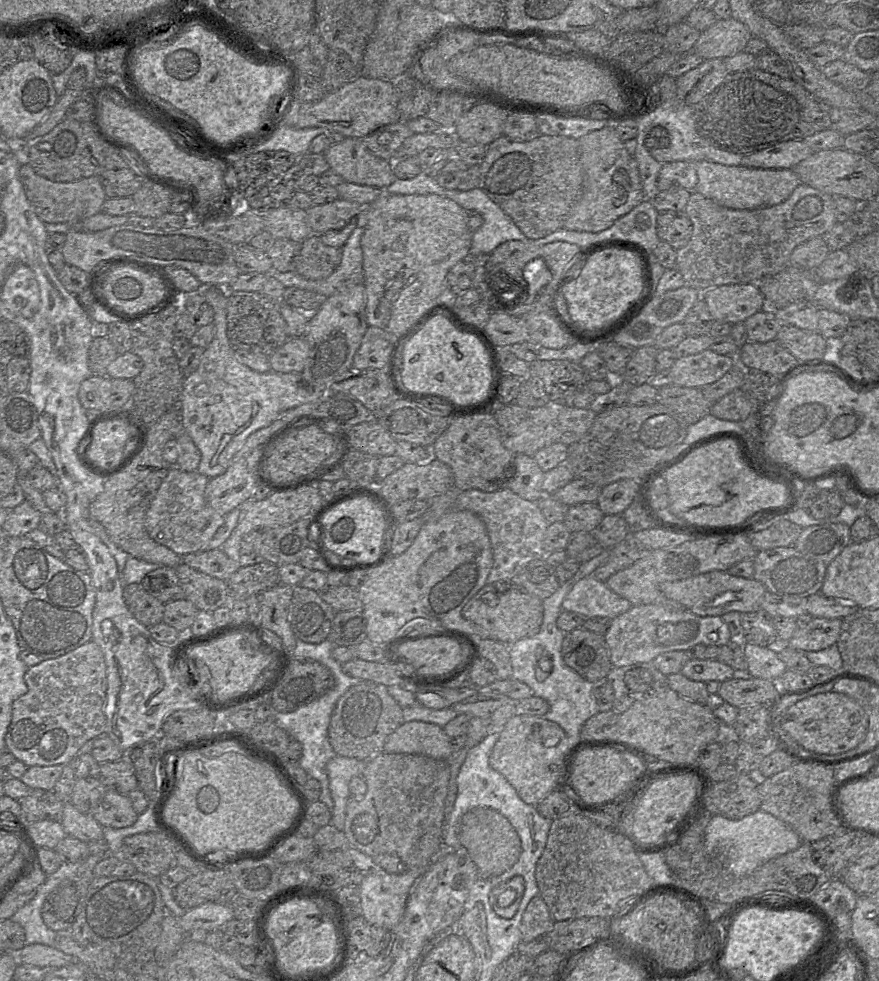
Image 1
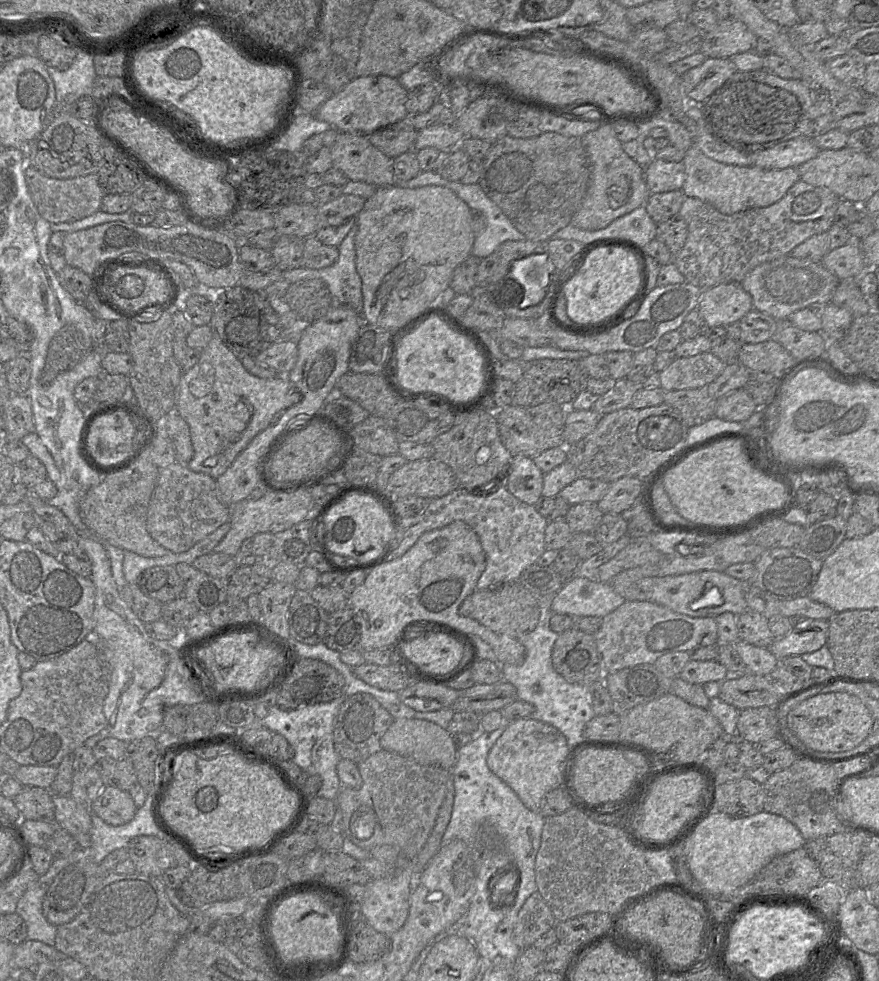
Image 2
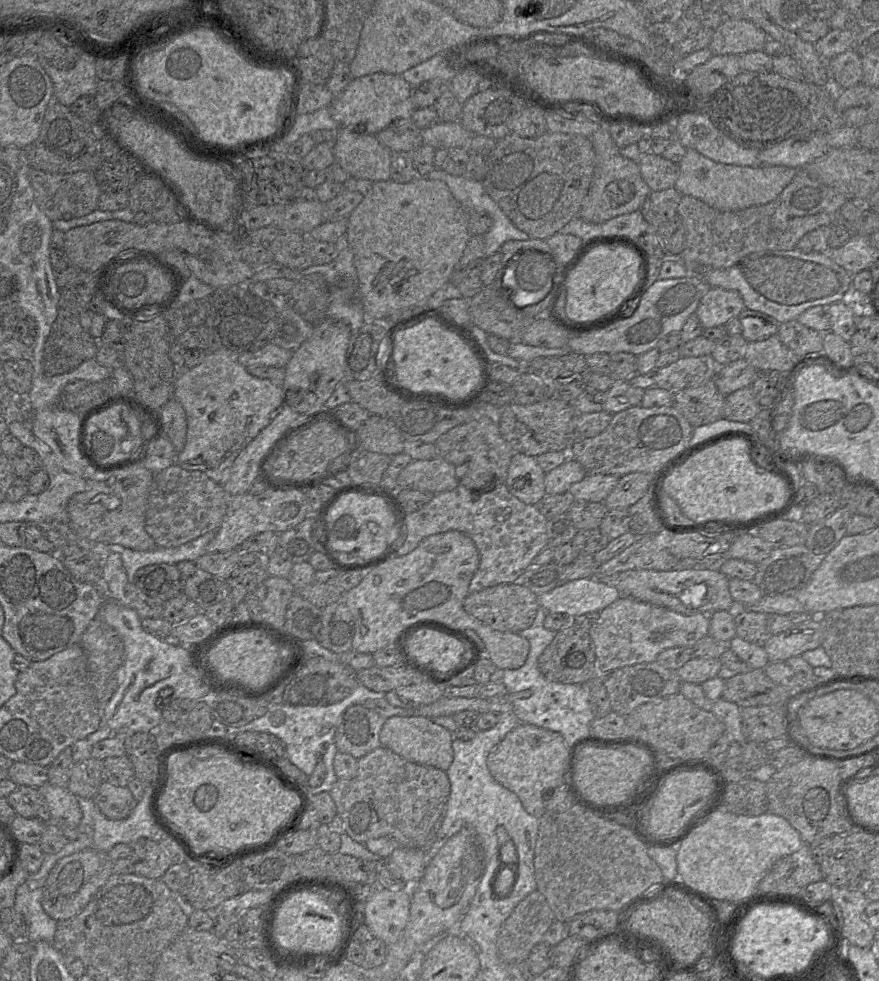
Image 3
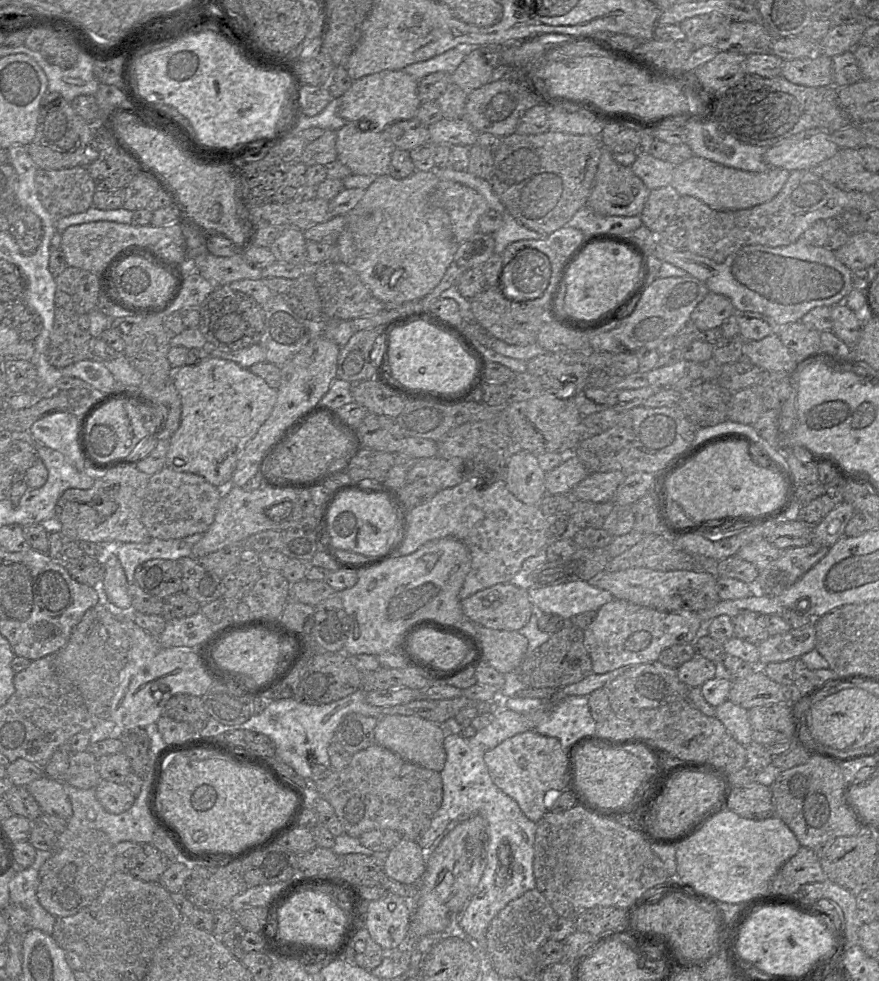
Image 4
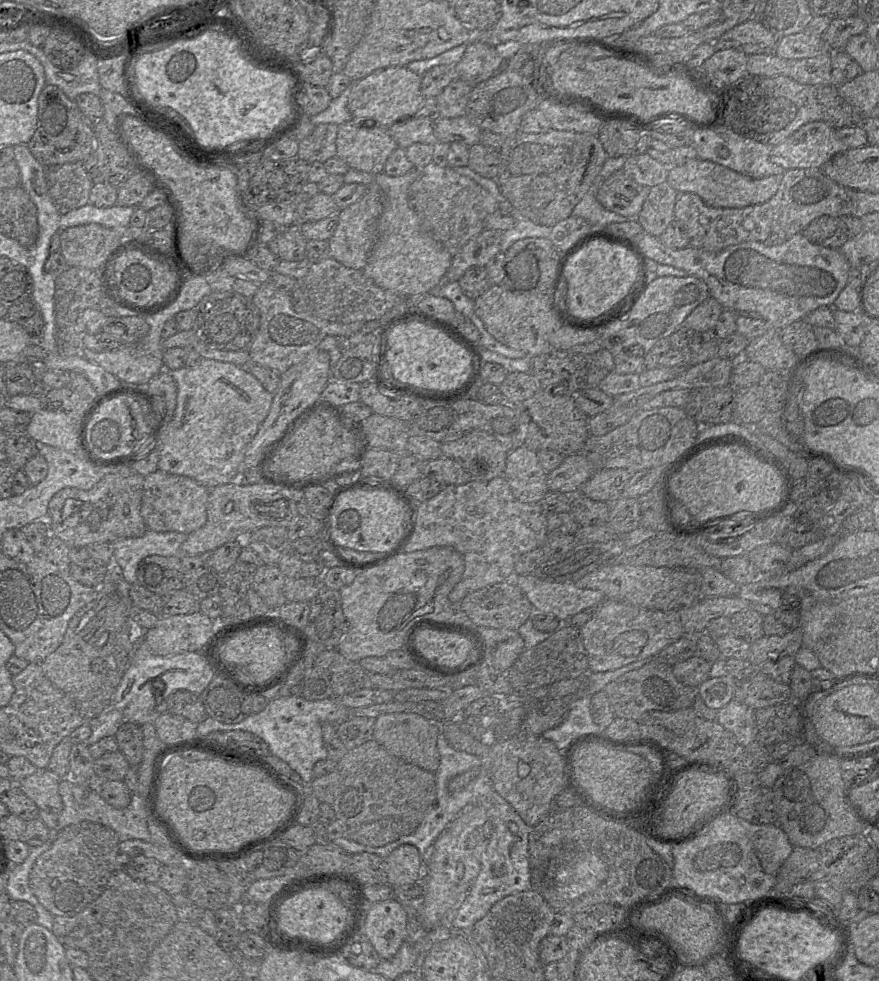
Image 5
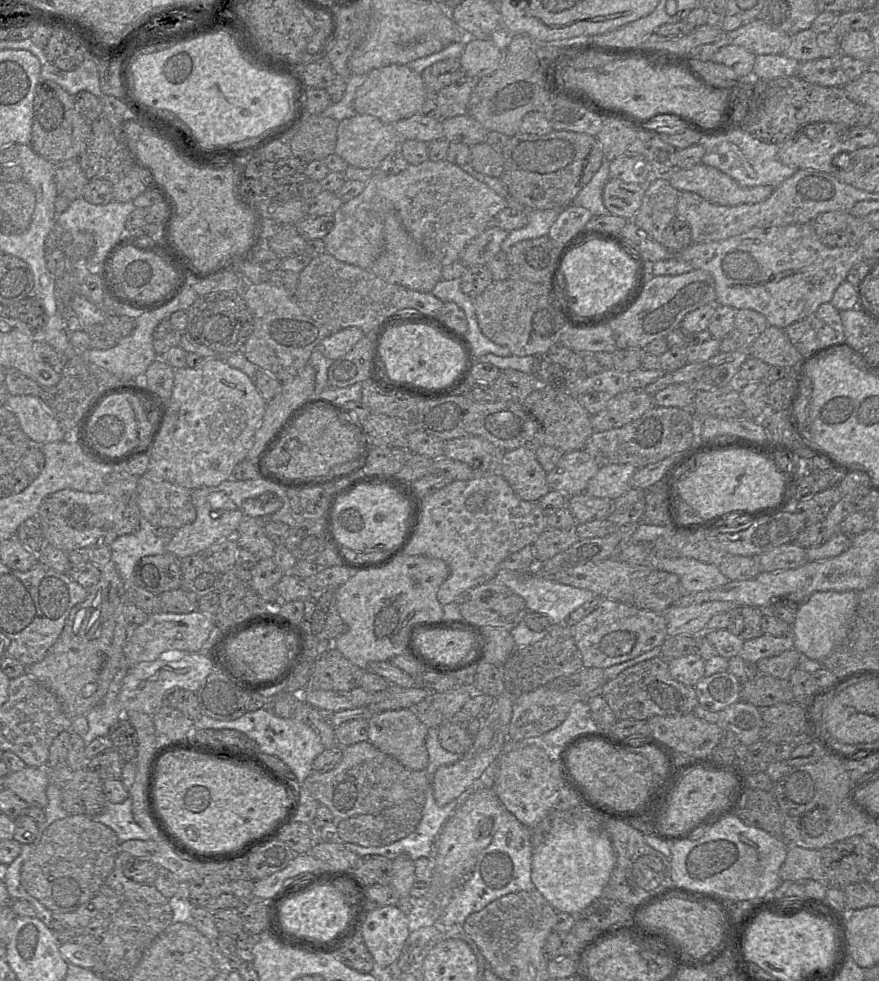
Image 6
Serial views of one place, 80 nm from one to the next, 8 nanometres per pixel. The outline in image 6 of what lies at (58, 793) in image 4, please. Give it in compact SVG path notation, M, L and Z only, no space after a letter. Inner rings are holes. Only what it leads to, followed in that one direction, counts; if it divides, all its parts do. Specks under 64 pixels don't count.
M26 766L5 777L5 787L30 806L45 808L48 804L46 789L49 785L48 769Z

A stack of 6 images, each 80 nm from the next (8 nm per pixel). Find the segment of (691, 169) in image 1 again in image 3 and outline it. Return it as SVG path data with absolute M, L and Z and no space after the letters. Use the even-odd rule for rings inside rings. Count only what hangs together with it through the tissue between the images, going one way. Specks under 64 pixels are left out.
M651 151L641 155L638 165L651 191L674 187L679 176L679 163L674 163Z

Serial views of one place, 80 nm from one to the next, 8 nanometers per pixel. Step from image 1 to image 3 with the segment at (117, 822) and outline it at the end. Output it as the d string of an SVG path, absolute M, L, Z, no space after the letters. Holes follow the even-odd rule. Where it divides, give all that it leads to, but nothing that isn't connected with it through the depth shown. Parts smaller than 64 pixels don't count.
M107 781L101 783L93 799L102 814L112 820L127 817L137 803L127 786L116 786Z

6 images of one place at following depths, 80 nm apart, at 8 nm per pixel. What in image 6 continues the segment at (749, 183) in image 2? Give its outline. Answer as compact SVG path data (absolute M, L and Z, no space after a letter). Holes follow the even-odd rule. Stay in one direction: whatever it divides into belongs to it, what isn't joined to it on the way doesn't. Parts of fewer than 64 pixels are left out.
M703 163L676 168L667 177L679 191L694 192L712 203L727 206L758 203L774 191L769 185L742 186L719 169Z

